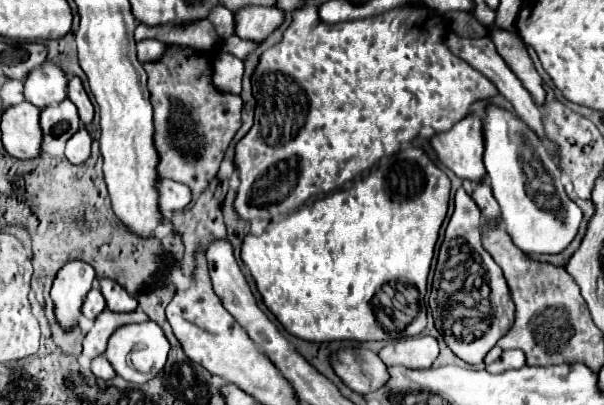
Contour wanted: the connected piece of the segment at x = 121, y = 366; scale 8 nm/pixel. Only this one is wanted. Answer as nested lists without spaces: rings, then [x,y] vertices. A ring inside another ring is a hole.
[[[145,322],[145,324],[131,324],[115,330],[115,334],[109,338],[105,356],[117,376],[121,376],[127,382],[133,384],[145,384],[155,374],[159,374],[165,366],[165,358],[169,352],[169,342],[163,334],[163,330],[155,322]],[[135,348],[149,348],[155,358],[155,366],[151,372],[137,372],[131,364],[131,352]]]

